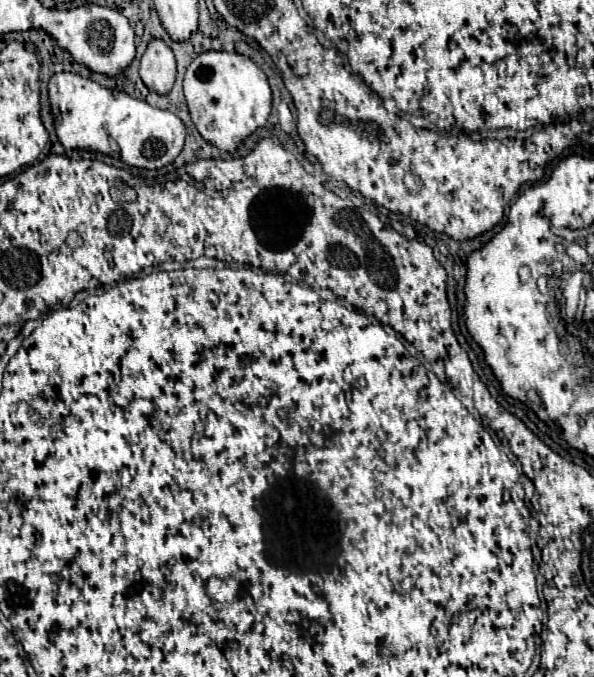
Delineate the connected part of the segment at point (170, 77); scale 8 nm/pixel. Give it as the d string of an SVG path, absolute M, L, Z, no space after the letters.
M153 39L147 45L141 57L139 75L151 91L157 91L157 93L171 91L175 83L175 55L161 39Z

